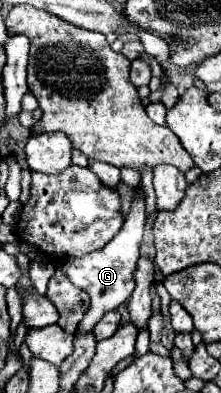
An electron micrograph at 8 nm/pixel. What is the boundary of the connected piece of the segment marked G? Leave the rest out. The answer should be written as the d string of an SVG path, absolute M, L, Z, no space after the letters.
M137 185L135 187L135 197L131 201L131 211L121 227L121 231L117 233L117 237L113 237L113 241L109 241L103 249L93 251L85 257L75 257L75 259L67 259L59 269L67 275L67 279L81 287L89 297L91 297L91 307L87 311L87 315L83 317L83 321L79 323L77 331L91 331L93 325L111 309L117 309L121 303L125 303L135 287L133 281L133 271L135 271L135 263L139 259L139 245L143 239L143 229L147 223L147 209L145 209L145 193L143 189Z

